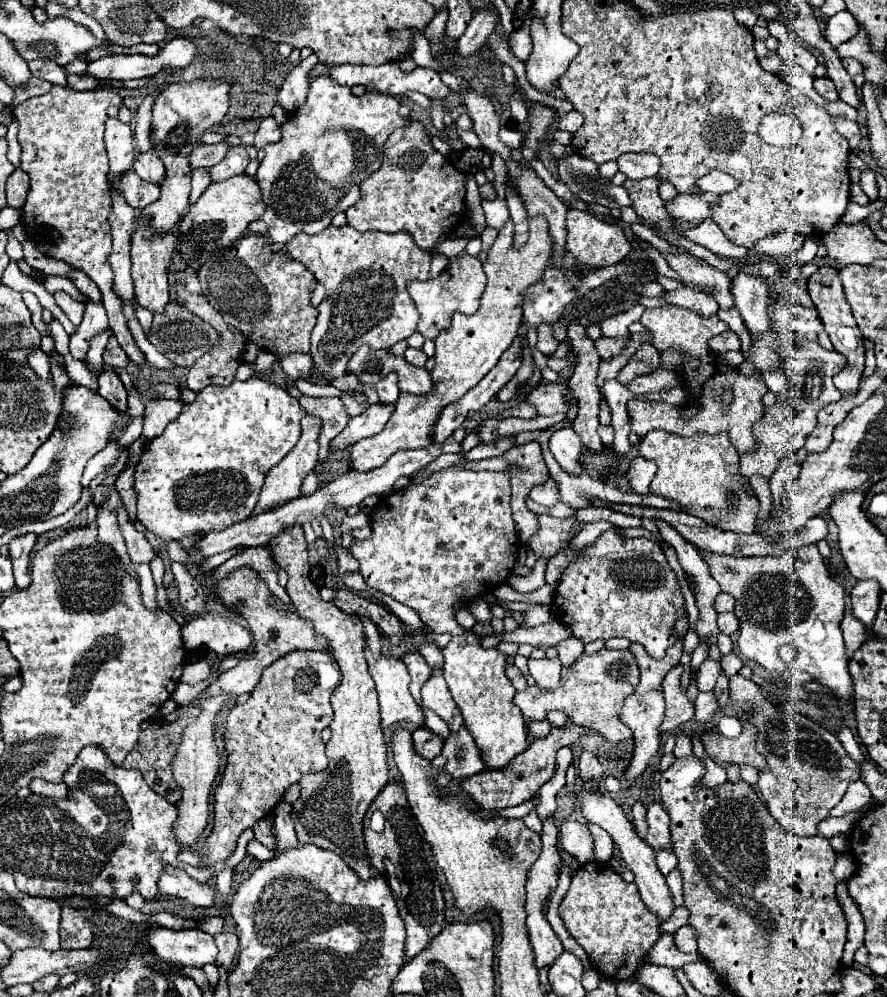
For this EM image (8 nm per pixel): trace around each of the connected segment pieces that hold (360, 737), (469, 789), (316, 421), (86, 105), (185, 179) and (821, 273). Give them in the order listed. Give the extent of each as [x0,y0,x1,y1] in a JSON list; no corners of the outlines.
[[269,525,389,879],[461,725,589,811],[255,415,321,513],[13,85,147,367],[143,147,191,231],[807,265,865,395]]

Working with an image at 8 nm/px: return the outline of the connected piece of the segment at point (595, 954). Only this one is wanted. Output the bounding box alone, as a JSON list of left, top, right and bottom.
[559,863,661,981]

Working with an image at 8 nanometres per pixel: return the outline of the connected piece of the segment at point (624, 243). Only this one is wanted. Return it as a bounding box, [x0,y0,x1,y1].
[567,209,633,269]

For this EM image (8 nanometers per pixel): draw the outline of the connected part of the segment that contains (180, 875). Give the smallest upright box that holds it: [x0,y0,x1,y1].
[159,865,217,907]

